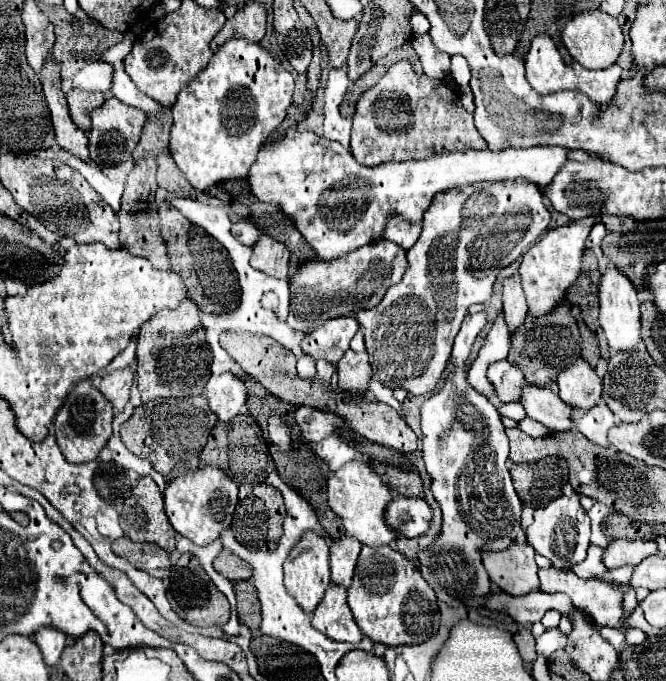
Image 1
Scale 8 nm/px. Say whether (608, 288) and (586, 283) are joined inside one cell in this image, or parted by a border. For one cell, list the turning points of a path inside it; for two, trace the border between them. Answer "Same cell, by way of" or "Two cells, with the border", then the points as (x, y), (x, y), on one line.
Two cells, with the border (602, 272), (601, 280), (598, 282), (598, 322), (600, 323), (602, 334), (604, 334), (604, 336), (606, 337), (606, 342), (608, 342), (611, 351)

